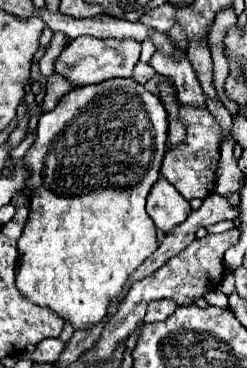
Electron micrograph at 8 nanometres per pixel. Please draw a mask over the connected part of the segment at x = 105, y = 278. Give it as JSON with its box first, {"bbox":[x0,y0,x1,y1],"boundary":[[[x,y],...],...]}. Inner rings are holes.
{"bbox":[16,77,168,329],"boundary":[[[130,77],[108,79],[108,81],[102,81],[100,85],[86,85],[86,87],[72,89],[70,93],[66,93],[58,101],[58,105],[52,111],[40,115],[38,127],[36,127],[36,139],[22,159],[24,167],[30,171],[30,177],[26,181],[26,189],[30,191],[30,207],[28,207],[30,215],[28,215],[24,233],[18,241],[20,259],[18,259],[16,287],[20,289],[20,293],[24,297],[28,297],[32,303],[36,303],[40,307],[48,307],[48,309],[56,311],[60,317],[70,321],[74,329],[88,329],[88,327],[96,325],[106,315],[110,299],[116,297],[122,291],[128,275],[138,265],[142,265],[144,259],[148,259],[158,247],[156,225],[152,223],[152,219],[148,219],[148,213],[146,213],[144,207],[146,207],[146,197],[148,197],[152,185],[160,177],[160,165],[162,165],[162,159],[164,159],[164,153],[166,153],[166,135],[168,135],[168,117],[166,117],[164,105],[160,103],[160,99],[154,93],[146,91],[144,85],[136,83]]]}

